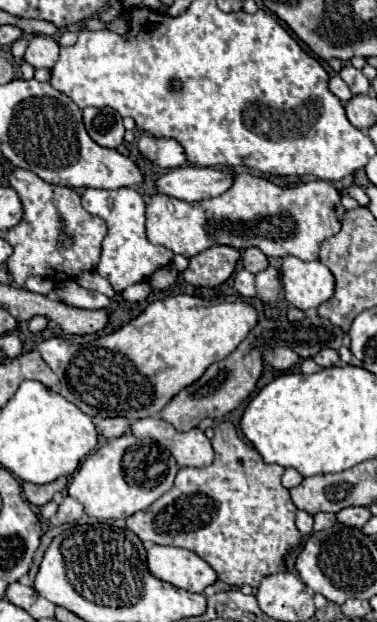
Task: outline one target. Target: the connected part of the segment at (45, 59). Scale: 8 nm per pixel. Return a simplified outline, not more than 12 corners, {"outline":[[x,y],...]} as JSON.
{"outline":[[34,35],[24,59],[32,67],[52,67],[60,45]]}

